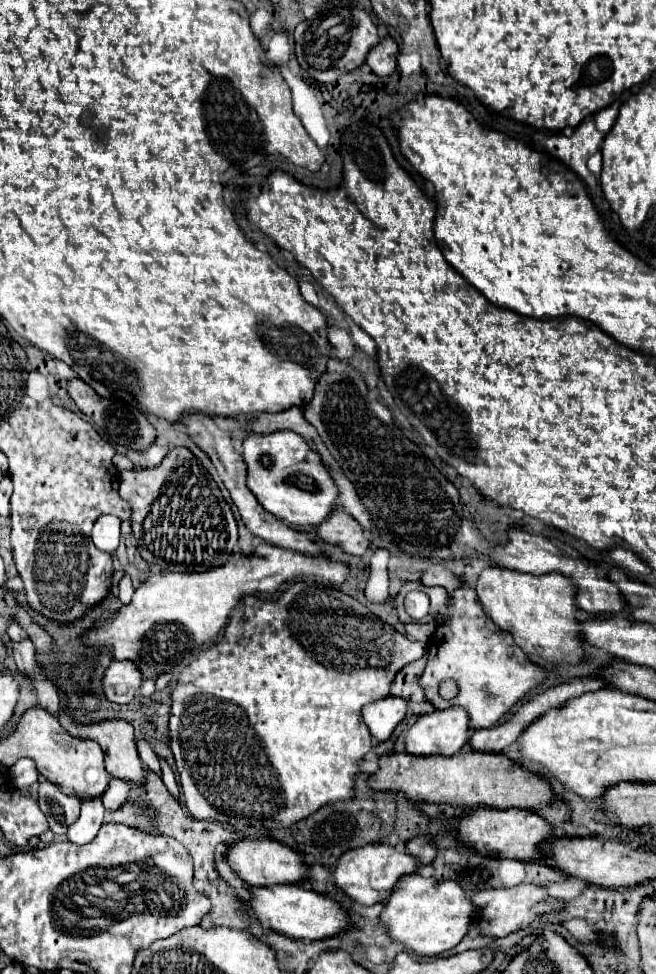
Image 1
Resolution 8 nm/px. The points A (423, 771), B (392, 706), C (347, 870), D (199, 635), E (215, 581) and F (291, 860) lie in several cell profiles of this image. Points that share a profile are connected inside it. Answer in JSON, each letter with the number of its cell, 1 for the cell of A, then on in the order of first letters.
{"A":1,"B":2,"C":3,"D":4,"E":4,"F":5}

